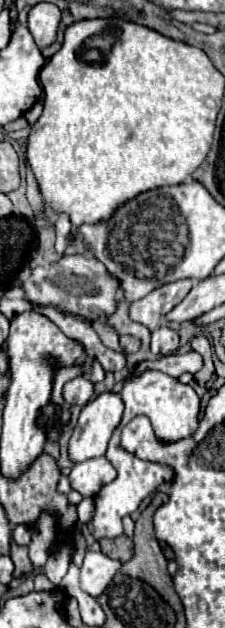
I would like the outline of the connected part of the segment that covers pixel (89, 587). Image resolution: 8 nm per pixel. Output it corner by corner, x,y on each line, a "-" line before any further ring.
89,550
81,566
81,588
97,598
109,586
119,568
121,568
119,560
113,560
103,552

